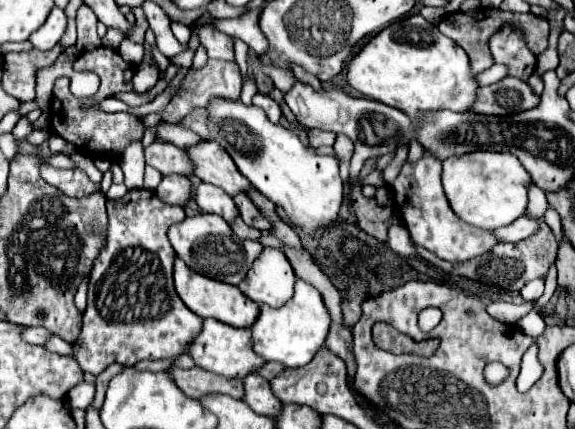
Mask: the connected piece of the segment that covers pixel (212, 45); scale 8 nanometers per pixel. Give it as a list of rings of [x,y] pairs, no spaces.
[[[198,26],[198,36],[200,44],[204,44],[210,58],[234,60],[234,46],[228,34],[216,30],[214,26]]]

